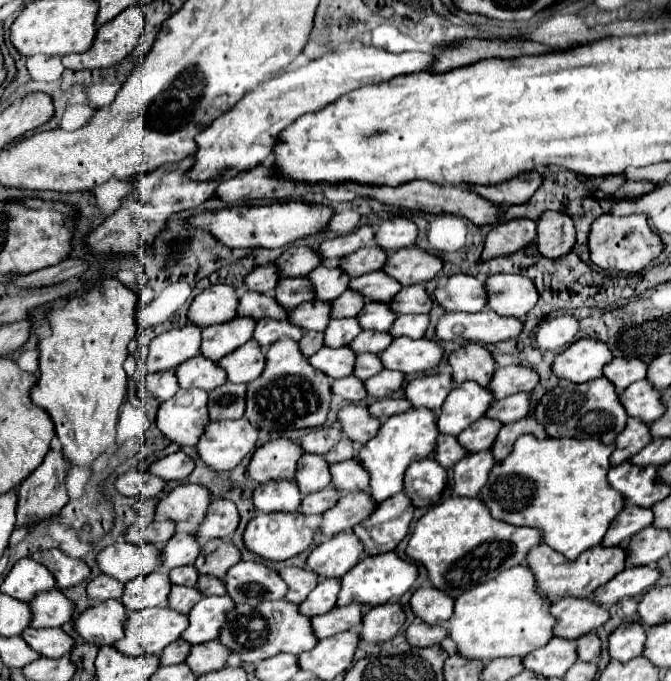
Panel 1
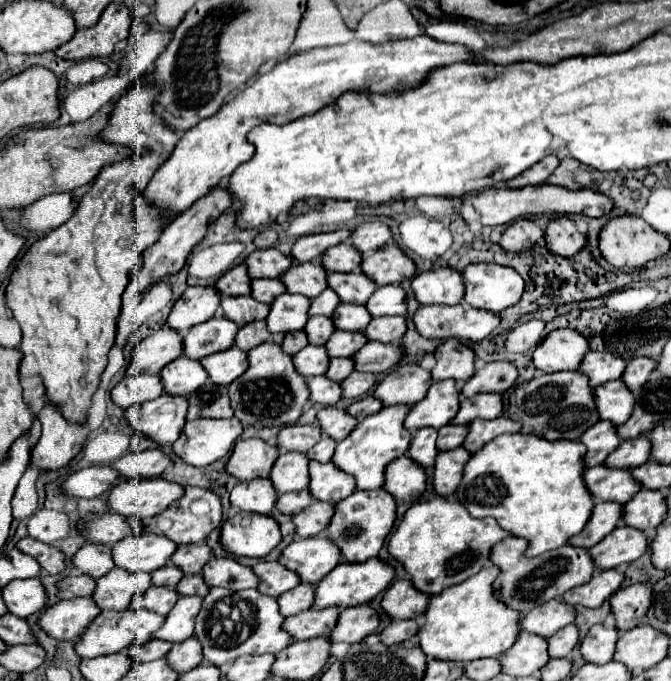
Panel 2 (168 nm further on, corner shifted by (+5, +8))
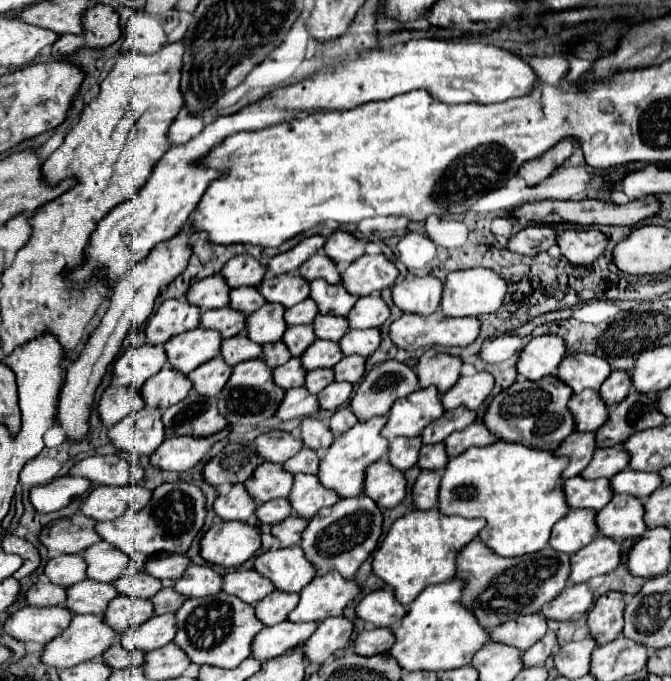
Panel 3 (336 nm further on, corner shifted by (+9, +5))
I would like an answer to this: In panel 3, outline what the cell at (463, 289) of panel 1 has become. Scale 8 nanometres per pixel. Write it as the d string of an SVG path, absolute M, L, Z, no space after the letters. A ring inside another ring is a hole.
M434 276L396 282L392 288L392 302L406 314L428 316L438 310L442 282Z

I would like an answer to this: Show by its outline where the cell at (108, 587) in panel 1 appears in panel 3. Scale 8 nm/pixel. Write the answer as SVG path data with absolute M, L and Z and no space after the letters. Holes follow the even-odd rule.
M38 580L26 590L24 598L28 606L58 606L64 602L64 588L52 586L48 580Z

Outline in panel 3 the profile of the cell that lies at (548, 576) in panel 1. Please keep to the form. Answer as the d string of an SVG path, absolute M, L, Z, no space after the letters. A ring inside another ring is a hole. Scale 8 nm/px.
M478 538L472 540L470 544L466 544L456 556L456 578L460 578L464 582L462 606L466 610L470 610L474 614L474 618L478 620L478 624L486 630L508 622L508 618L518 618L520 614L538 612L544 602L550 602L552 598L556 598L556 594L562 592L562 588L568 582L568 570L570 570L570 556L556 552L552 548L544 548L540 552L526 554L526 556L502 558L502 556L492 554L492 550L488 550Z

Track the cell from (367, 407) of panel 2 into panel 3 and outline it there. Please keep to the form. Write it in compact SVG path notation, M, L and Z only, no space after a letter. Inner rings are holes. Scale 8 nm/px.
M344 406L344 408L338 408L338 410L334 412L334 416L330 418L328 428L332 430L334 436L340 436L342 432L350 430L356 422L358 422L358 418L352 414L352 410L350 410L348 406Z

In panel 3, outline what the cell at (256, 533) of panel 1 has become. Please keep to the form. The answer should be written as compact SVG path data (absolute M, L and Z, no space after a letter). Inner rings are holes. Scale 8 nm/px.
M218 522L200 538L200 556L222 568L238 568L260 548L260 530L246 522Z

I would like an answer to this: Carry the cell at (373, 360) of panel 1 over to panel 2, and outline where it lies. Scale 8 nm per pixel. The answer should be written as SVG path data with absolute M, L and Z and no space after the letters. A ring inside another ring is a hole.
M336 357L336 359L330 359L330 367L326 375L334 381L344 381L352 371L354 371L354 363L350 357Z

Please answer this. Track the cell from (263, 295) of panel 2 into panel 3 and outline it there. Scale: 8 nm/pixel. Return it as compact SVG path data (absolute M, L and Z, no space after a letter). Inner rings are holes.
M244 286L244 288L234 288L230 292L230 304L232 310L238 310L242 314L252 314L260 306L264 306L264 298L260 298L260 292L256 288Z

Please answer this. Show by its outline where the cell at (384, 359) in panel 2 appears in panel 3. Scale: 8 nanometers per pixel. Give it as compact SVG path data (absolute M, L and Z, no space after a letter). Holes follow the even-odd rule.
M342 358L332 370L334 370L334 380L336 382L358 382L364 376L364 362L366 358Z

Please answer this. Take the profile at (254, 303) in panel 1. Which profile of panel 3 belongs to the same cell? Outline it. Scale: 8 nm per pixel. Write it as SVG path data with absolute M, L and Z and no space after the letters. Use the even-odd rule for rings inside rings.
M218 308L218 310L206 310L200 316L200 326L218 330L222 338L232 338L234 334L244 330L244 314L232 310L232 308Z

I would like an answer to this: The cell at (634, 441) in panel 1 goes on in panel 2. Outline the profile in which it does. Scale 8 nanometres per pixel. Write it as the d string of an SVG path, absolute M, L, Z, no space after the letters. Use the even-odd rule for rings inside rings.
M600 421L594 427L590 427L586 435L580 437L580 441L588 447L584 463L588 467L596 467L596 465L604 465L608 453L612 453L622 439L618 437L618 429L614 423Z

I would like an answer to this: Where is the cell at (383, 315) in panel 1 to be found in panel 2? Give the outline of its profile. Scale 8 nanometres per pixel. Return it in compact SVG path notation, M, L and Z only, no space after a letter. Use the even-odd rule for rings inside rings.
M340 303L340 307L334 313L334 323L338 329L344 331L364 331L368 323L372 321L372 315L368 313L366 305L358 303Z

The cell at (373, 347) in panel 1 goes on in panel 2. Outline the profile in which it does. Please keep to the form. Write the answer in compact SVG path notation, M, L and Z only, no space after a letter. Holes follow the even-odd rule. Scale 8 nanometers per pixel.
M334 331L332 337L328 339L326 347L332 353L332 357L352 357L356 351L360 351L360 347L364 347L364 343L368 343L366 335L356 331Z

